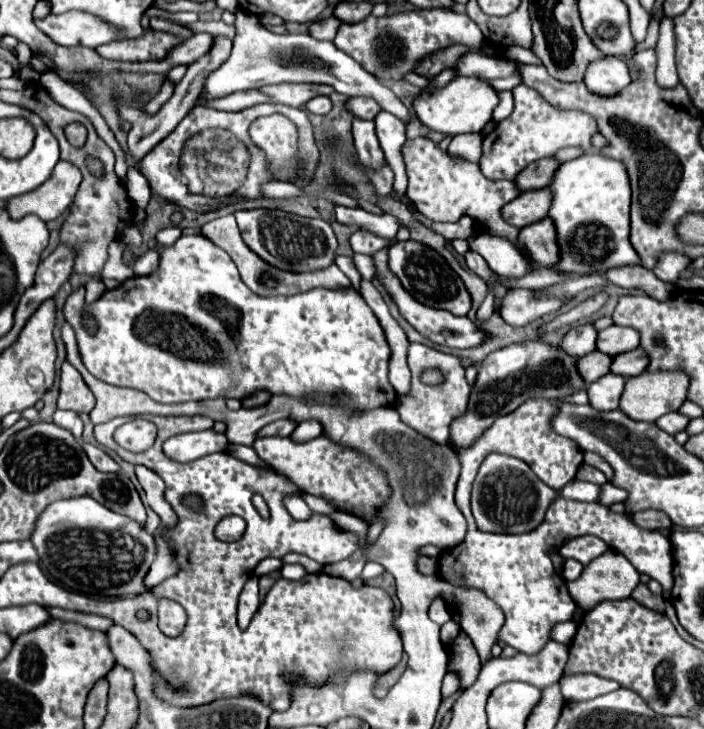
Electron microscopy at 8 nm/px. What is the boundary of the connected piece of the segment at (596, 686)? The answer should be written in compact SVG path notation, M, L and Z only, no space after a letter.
M575 674L561 678L561 692L567 702L583 702L583 700L593 700L597 696L615 692L621 688L615 680L607 680L601 676L591 676L591 674Z

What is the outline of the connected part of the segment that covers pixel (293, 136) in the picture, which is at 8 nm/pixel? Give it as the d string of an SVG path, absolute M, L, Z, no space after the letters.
M271 114L251 124L251 138L267 154L271 172L289 182L297 172L297 128L281 114Z

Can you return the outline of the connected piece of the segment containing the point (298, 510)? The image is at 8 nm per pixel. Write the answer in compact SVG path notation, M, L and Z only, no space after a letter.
M287 496L285 504L287 504L287 510L291 512L291 516L297 518L297 520L307 520L307 518L313 516L311 508L303 502L301 496Z

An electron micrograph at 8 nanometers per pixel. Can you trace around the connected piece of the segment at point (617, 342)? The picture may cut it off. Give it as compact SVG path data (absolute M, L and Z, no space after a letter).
M609 326L599 332L597 340L597 350L607 352L609 356L617 356L629 350L635 350L639 346L641 338L635 328L625 328L625 326Z

